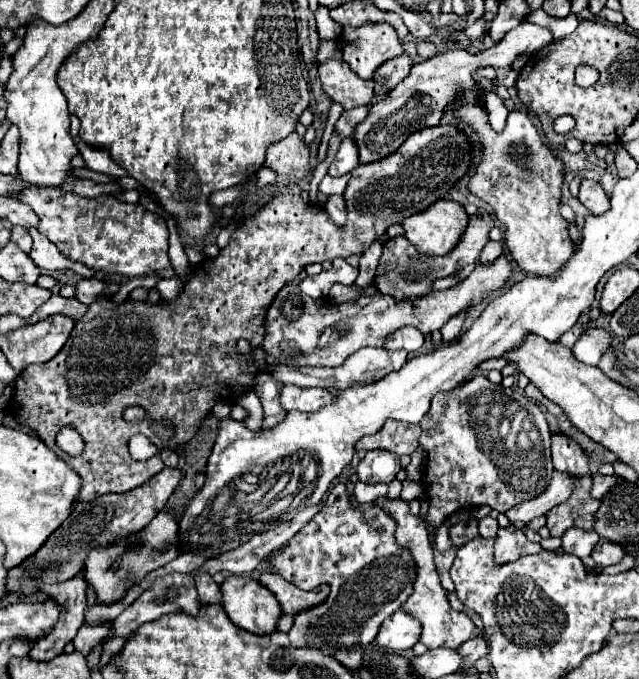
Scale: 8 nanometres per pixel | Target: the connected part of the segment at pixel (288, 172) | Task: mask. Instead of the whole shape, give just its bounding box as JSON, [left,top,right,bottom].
[264,131,310,183]

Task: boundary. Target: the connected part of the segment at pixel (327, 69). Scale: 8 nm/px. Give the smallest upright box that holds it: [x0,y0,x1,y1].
[318,59,374,109]

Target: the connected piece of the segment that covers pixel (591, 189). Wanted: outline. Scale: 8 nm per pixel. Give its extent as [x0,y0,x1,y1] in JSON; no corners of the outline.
[580,179,610,215]

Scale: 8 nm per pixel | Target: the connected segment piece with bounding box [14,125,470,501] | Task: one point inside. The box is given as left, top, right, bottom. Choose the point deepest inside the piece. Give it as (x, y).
(175, 359)

